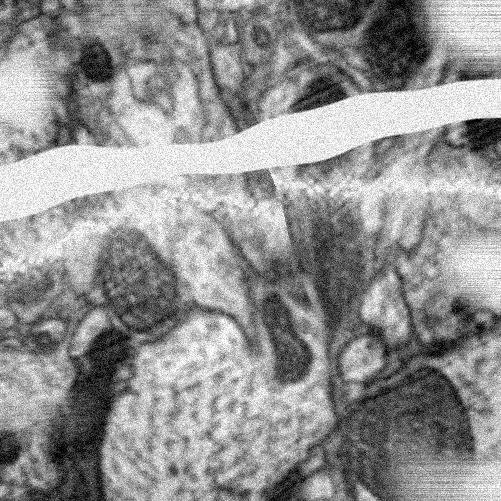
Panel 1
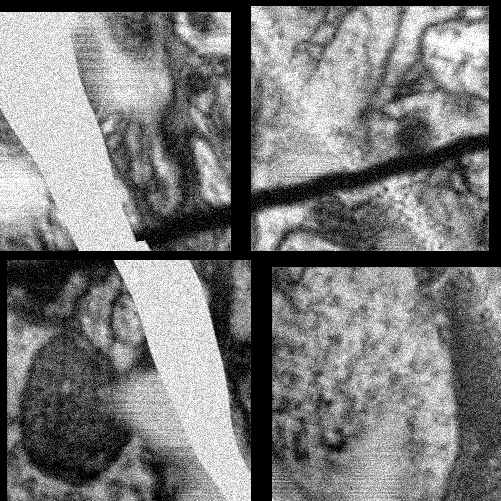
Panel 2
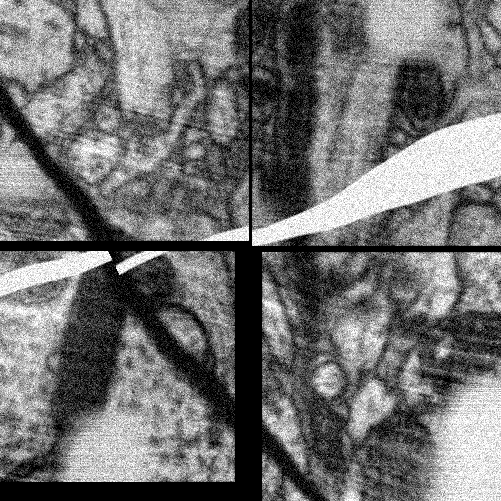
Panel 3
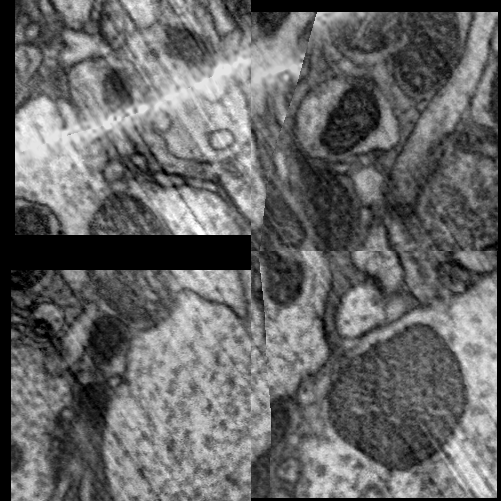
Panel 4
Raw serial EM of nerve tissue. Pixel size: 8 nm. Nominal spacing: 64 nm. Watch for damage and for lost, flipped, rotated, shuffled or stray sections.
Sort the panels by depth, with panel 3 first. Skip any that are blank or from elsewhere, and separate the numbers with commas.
3, 2, 1, 4

